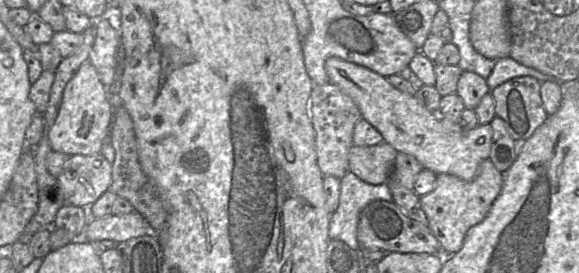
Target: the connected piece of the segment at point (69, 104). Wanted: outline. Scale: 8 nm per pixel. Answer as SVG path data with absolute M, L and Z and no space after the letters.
M90 61L84 62L67 83L58 115L47 129L47 139L52 151L68 155L94 155L102 150L113 120L114 109L107 99L107 92Z

